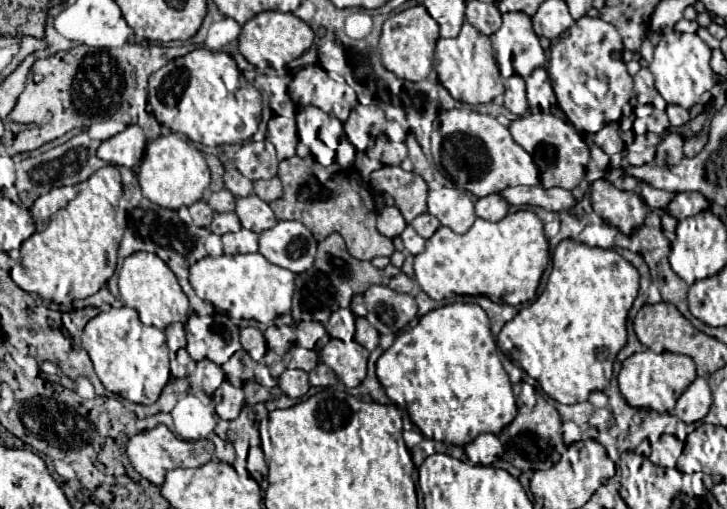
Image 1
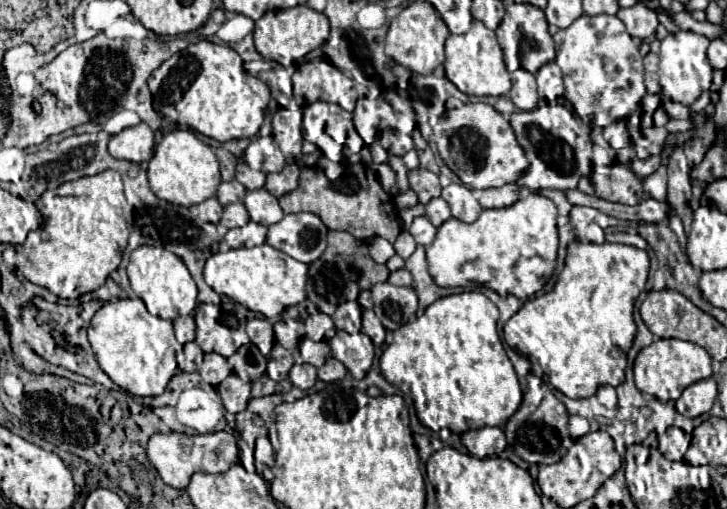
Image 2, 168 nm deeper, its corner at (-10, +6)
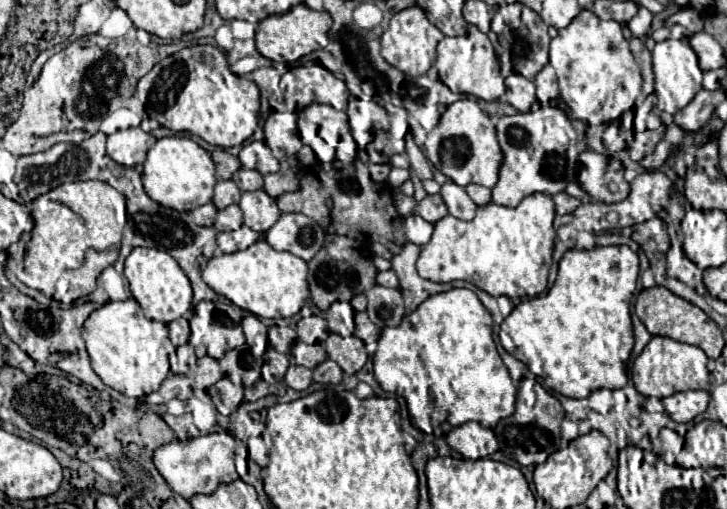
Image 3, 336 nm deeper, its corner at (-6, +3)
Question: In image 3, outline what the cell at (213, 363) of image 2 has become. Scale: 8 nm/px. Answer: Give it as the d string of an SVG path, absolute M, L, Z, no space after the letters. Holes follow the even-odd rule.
M203 356L197 360L197 372L195 372L195 386L201 390L207 390L217 380L221 380L223 374L219 370L219 362L211 356Z

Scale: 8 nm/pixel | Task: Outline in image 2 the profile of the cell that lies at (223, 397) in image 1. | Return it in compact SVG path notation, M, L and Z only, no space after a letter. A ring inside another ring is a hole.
M229 375L219 387L217 387L223 405L229 413L239 413L247 407L251 399L251 385L241 381L237 375Z

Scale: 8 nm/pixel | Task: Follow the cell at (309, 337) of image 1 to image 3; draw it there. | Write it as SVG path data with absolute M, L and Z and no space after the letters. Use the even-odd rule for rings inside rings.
M307 316L307 318L301 318L297 322L297 336L299 340L307 342L307 344L319 344L319 342L325 342L327 336L329 336L329 330L327 330L327 322L321 318L321 316Z

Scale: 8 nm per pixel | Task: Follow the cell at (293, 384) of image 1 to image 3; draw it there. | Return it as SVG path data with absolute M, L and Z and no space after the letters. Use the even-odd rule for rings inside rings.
M291 364L285 374L285 384L293 390L307 390L311 384L311 370L305 366Z

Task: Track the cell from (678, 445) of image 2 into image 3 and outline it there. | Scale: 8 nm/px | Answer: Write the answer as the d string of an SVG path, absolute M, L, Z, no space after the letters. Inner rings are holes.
M665 427L659 432L659 436L652 442L653 452L666 464L675 463L676 456L681 452L684 445L684 437L677 432Z

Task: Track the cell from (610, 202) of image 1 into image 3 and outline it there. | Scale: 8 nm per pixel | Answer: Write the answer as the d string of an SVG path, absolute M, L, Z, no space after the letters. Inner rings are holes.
M583 150L579 154L579 174L577 180L581 188L599 202L621 202L629 194L629 182L623 178L625 168L617 160L617 170L607 170L609 156L593 152L593 150Z

